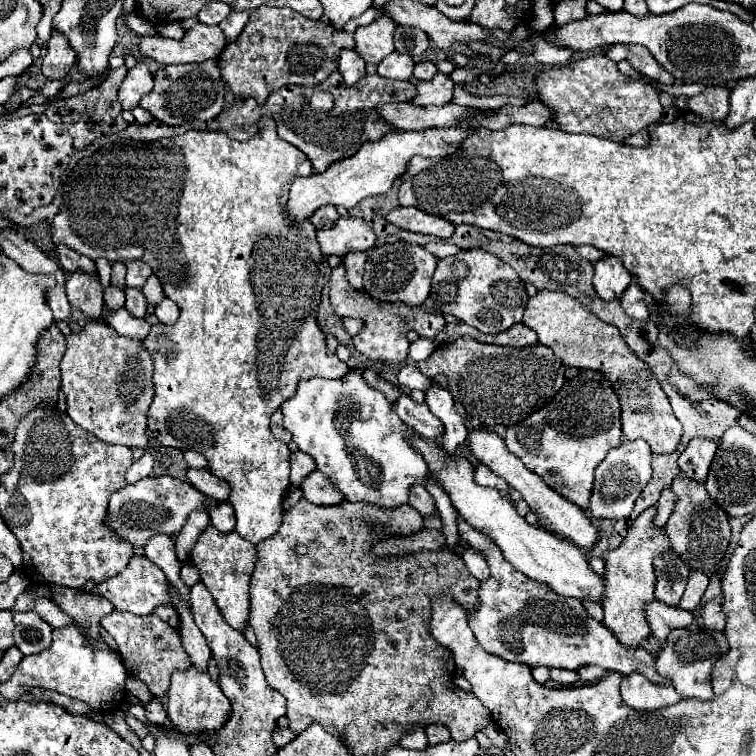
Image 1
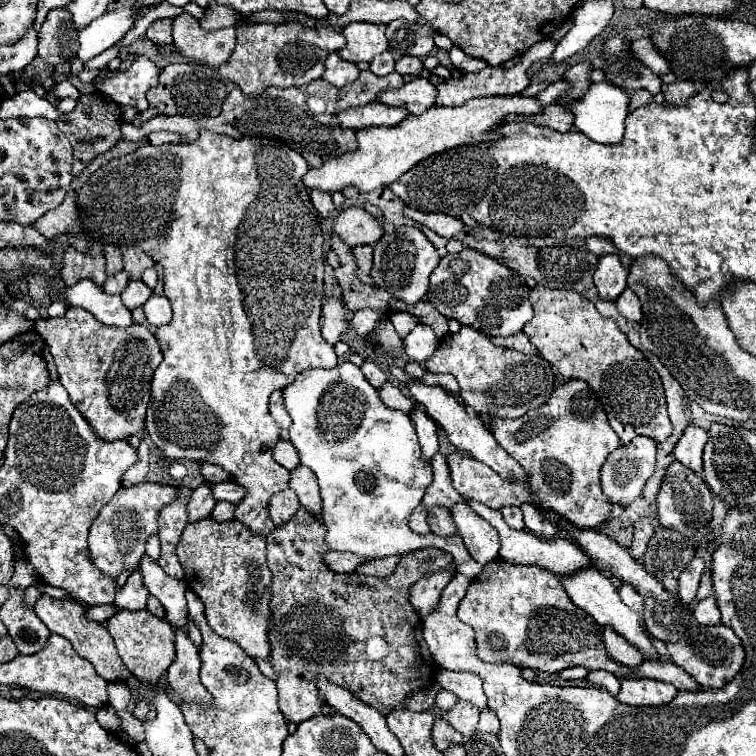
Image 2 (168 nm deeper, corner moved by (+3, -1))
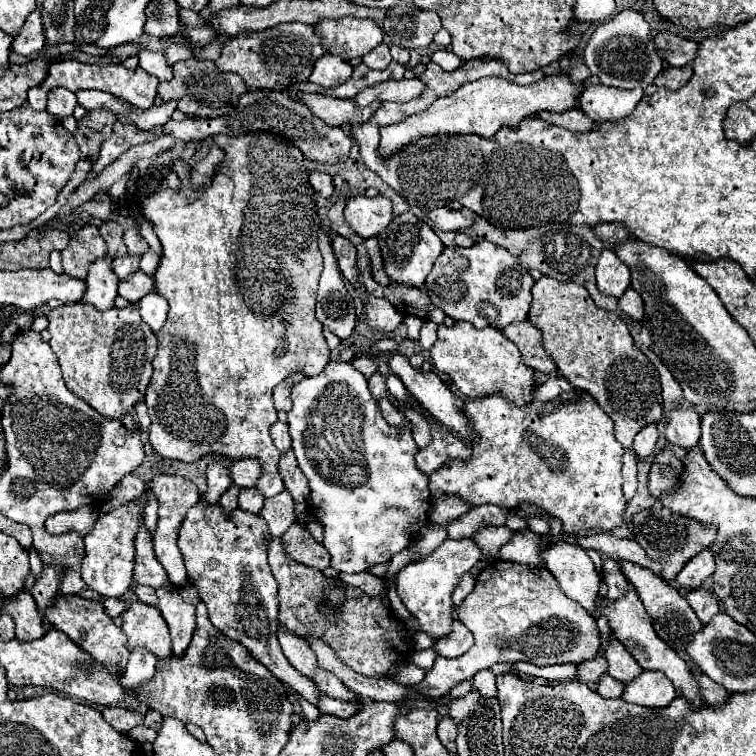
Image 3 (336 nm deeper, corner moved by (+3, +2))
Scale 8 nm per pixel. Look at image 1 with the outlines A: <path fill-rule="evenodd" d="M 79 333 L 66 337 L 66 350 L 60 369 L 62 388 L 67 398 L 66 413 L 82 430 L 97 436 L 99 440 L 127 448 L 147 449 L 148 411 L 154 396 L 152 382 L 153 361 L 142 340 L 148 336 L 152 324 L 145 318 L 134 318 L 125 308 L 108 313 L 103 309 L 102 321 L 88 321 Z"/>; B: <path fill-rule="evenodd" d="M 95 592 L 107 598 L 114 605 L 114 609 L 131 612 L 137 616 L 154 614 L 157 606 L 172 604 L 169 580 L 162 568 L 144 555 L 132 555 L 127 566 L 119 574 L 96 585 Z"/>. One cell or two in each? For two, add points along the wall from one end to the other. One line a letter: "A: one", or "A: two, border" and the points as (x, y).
A: two, border (101, 321), (121, 335), (141, 340)
B: one

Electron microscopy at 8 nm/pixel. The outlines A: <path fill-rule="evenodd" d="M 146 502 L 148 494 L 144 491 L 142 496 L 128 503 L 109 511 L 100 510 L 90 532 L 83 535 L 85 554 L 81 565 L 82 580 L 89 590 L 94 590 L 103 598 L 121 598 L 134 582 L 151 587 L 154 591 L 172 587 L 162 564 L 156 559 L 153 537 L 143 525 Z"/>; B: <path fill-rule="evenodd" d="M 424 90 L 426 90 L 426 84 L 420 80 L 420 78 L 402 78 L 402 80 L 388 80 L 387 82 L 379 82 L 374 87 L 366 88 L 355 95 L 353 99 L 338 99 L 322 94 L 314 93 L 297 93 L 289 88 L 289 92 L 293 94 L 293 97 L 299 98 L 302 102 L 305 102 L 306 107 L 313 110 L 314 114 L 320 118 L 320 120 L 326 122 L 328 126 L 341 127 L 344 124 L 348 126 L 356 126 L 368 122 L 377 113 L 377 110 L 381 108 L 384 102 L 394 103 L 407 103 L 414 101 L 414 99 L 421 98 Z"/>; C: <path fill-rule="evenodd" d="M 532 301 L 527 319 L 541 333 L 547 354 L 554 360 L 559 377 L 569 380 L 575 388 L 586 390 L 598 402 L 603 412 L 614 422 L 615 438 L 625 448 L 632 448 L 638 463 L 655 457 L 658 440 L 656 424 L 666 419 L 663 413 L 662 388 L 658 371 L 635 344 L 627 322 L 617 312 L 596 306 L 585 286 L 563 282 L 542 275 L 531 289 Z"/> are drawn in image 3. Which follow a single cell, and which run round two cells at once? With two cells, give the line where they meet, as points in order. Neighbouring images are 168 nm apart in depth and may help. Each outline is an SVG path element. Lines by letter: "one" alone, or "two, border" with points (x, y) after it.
A: two, border (142, 524), (137, 529), (133, 540), (135, 557), (132, 579), (134, 581)
B: two, border (353, 98), (361, 106), (367, 105), (374, 100), (378, 100), (381, 103)
C: two, border (655, 425), (653, 423), (645, 425), (633, 437), (631, 447)

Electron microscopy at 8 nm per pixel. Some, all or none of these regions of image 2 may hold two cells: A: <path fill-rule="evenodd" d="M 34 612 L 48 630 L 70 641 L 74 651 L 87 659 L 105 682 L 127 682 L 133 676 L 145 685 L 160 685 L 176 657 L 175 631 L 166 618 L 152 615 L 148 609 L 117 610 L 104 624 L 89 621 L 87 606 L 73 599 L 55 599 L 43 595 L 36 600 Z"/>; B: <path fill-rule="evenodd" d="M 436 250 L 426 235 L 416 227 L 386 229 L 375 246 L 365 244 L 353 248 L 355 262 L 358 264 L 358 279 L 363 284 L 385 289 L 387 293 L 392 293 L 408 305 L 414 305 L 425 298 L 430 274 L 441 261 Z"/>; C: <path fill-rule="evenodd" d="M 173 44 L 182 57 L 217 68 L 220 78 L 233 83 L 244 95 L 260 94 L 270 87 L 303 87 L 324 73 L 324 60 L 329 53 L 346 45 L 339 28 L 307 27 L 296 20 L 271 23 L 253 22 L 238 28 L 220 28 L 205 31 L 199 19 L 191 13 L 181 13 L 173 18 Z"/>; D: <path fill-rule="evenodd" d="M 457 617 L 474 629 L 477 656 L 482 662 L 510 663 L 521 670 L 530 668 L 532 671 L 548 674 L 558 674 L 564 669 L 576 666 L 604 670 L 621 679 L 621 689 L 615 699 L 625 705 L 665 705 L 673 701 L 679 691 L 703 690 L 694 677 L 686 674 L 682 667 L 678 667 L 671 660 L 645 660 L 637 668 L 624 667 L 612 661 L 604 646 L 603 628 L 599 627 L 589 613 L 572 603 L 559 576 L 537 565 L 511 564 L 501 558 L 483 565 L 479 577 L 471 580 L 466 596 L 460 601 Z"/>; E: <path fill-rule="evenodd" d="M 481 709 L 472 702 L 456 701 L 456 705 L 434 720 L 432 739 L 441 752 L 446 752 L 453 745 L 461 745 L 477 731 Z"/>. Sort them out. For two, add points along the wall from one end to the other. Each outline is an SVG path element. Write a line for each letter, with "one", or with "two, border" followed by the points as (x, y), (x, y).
A: two, border (104, 624), (104, 628), (113, 638), (117, 654), (132, 676)
B: two, border (374, 246), (370, 269), (373, 284)
C: two, border (235, 28), (236, 42), (234, 48), (229, 57), (217, 68)
D: two, border (621, 679), (623, 677), (647, 677), (662, 680), (669, 682), (678, 692)
E: two, border (440, 718), (443, 718), (455, 728), (465, 739)

